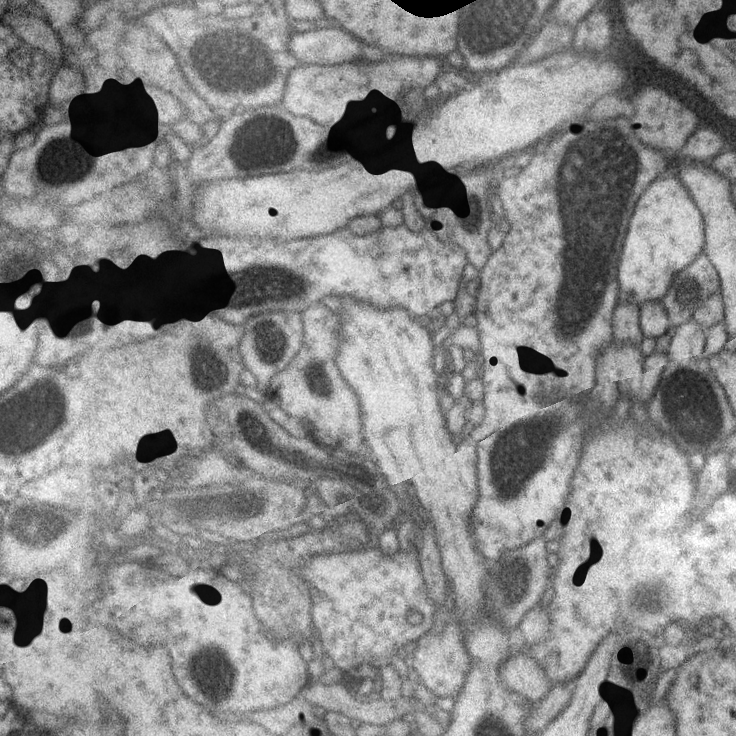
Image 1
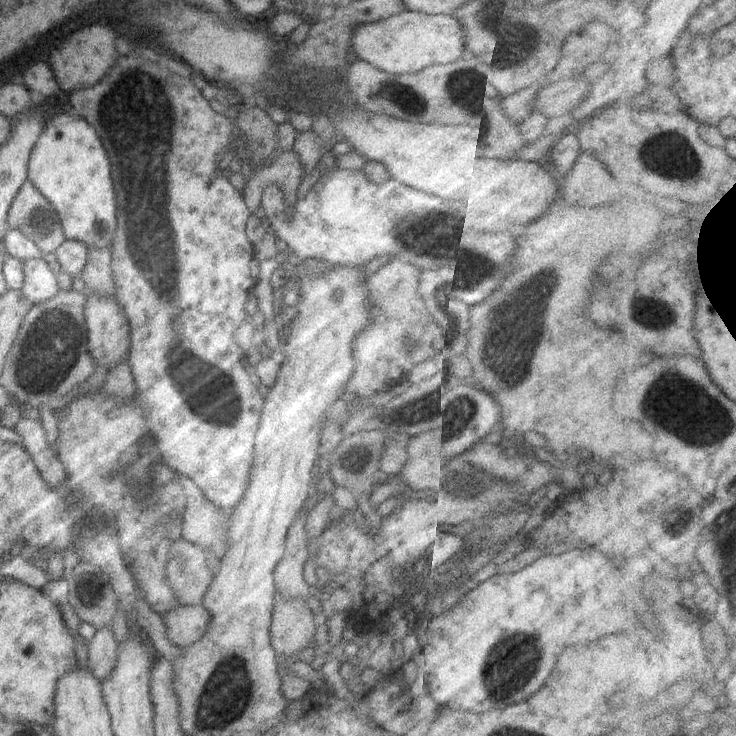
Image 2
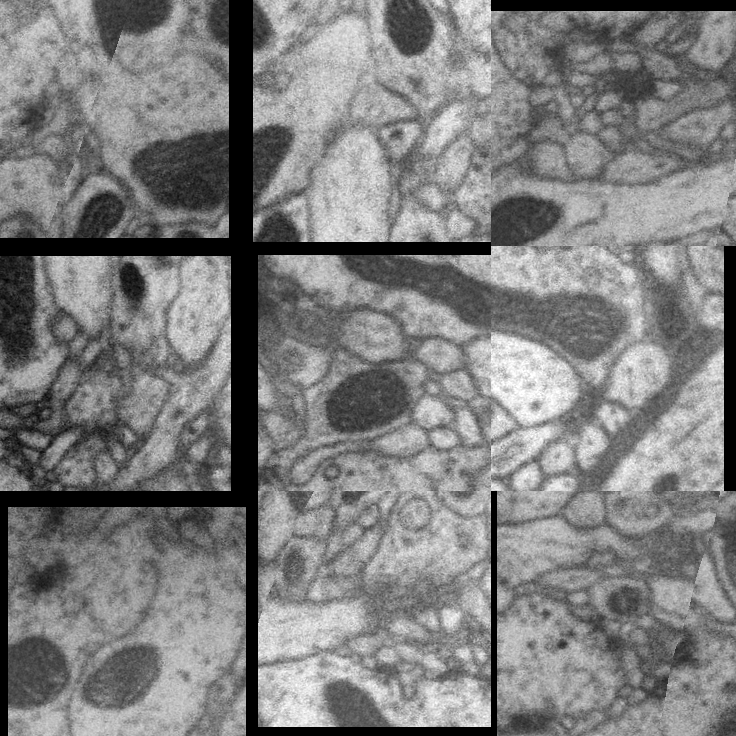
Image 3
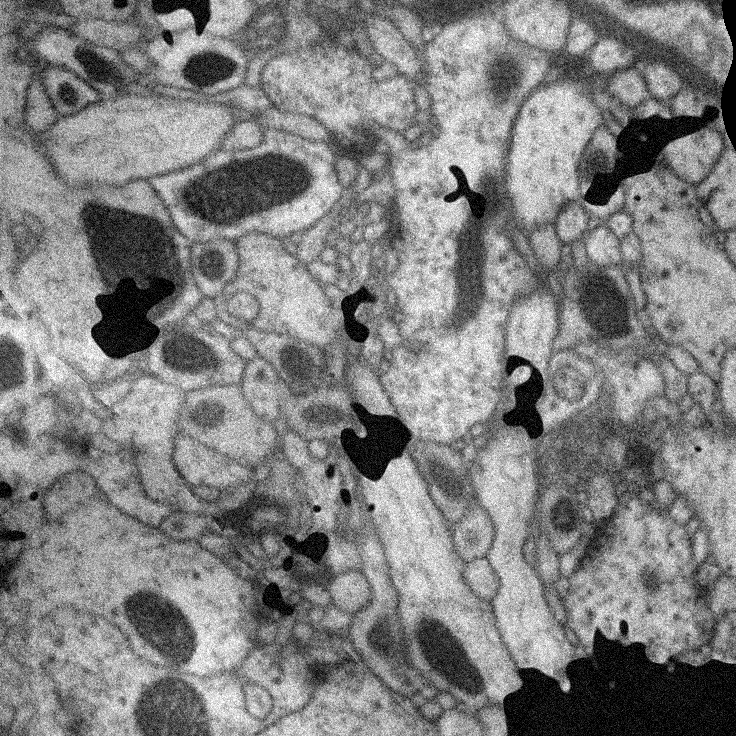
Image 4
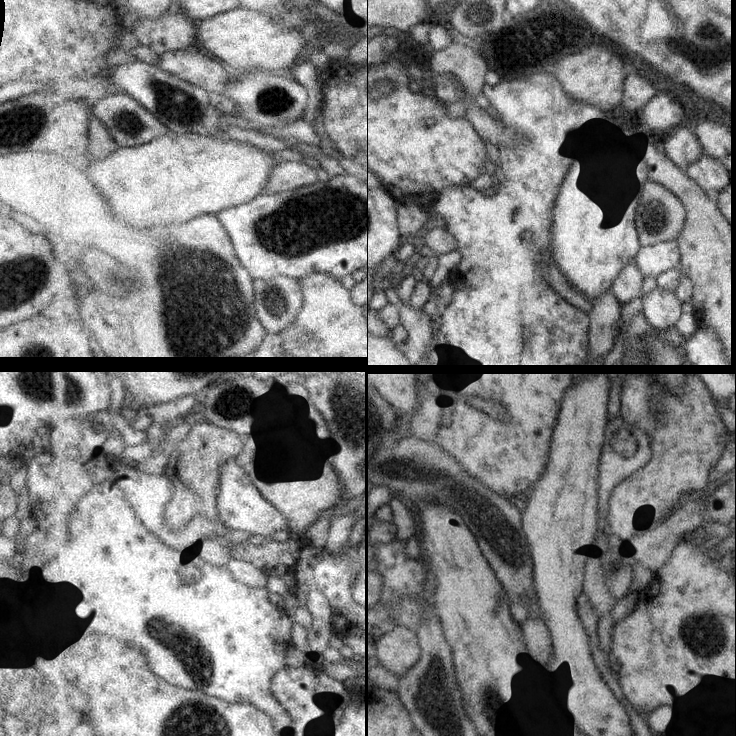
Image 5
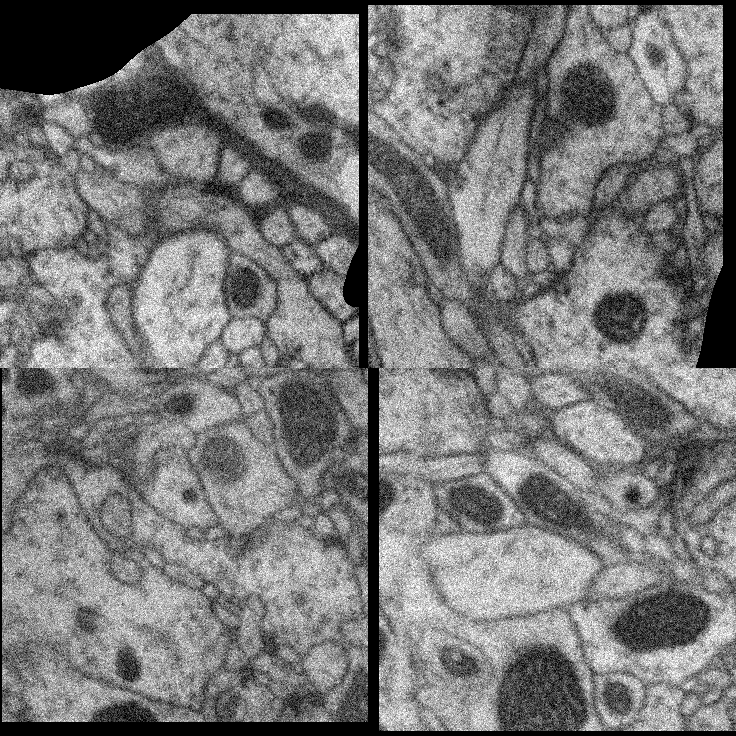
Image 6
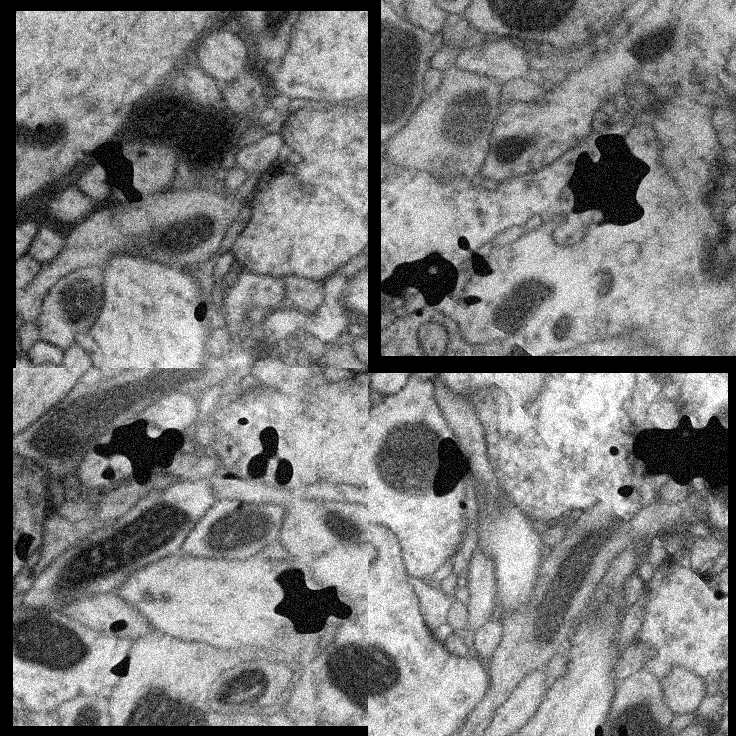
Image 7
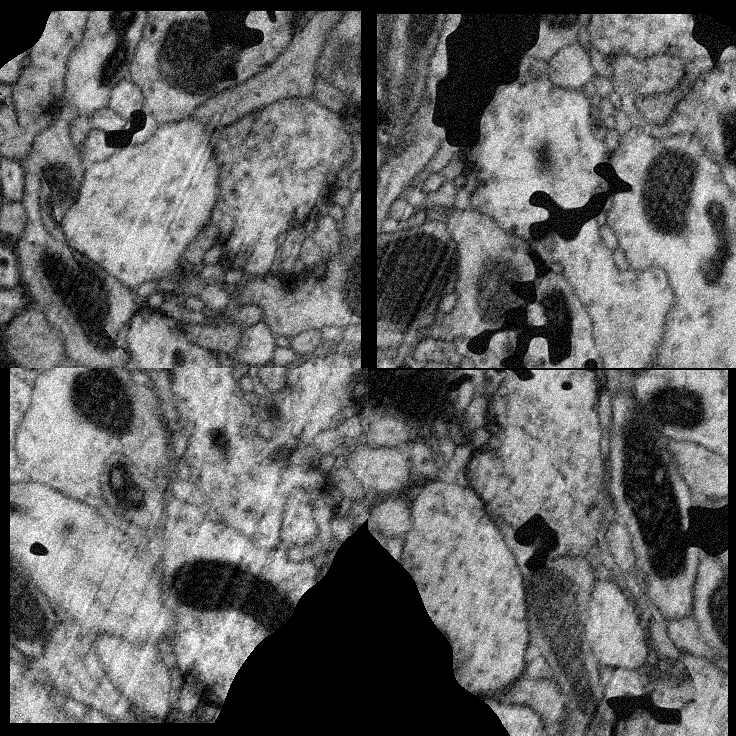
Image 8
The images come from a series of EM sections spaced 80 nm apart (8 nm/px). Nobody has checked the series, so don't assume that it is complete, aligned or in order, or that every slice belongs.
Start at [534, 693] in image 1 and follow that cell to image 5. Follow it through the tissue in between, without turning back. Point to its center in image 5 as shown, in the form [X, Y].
[537, 636]

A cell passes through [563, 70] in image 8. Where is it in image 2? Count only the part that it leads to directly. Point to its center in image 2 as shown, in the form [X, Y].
[292, 625]

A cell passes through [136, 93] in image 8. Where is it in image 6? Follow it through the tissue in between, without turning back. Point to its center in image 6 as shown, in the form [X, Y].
[610, 10]

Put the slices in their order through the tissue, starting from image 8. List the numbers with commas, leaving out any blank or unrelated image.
8, 7, 6, 5, 4, 3, 2, 1

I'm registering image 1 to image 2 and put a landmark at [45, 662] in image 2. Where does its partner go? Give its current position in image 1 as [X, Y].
[682, 724]

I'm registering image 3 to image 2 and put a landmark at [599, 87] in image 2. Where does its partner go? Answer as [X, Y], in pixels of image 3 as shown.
[472, 105]

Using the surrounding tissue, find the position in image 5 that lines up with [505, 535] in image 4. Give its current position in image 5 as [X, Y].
[554, 591]

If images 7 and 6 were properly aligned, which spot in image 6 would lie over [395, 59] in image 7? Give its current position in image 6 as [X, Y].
[300, 403]

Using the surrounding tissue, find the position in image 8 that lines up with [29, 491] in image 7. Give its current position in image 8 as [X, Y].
[565, 529]

